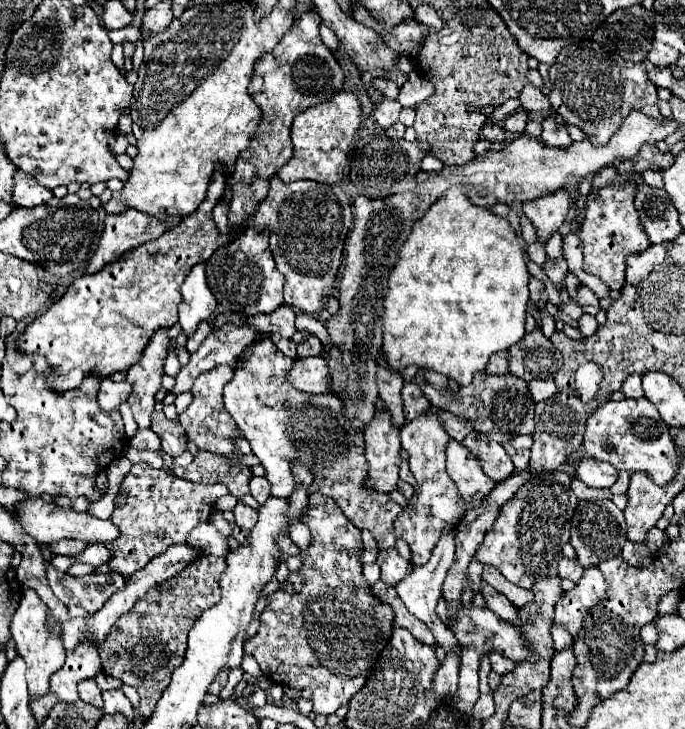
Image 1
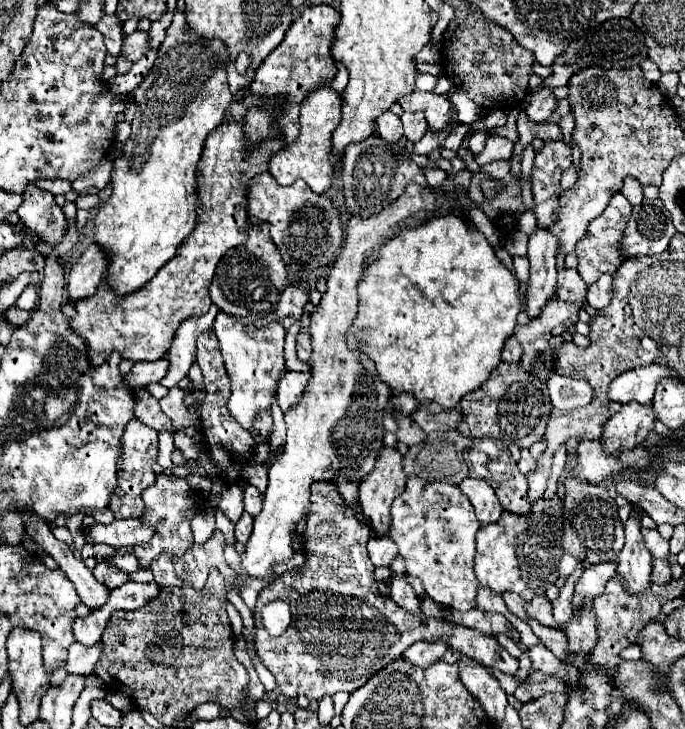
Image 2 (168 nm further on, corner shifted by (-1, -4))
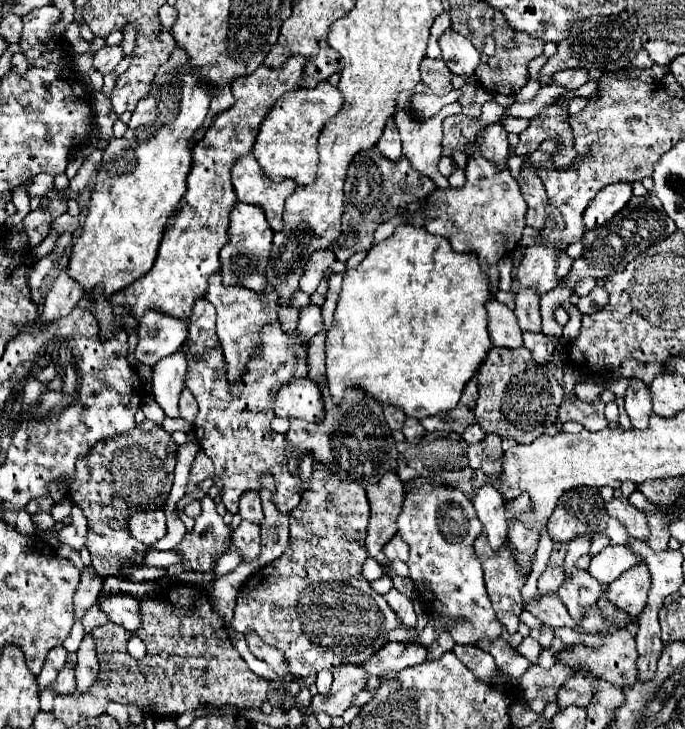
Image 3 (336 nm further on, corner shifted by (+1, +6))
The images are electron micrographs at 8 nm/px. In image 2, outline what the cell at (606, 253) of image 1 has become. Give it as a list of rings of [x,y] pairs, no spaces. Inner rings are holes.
[[[617,193],[617,195],[613,195],[613,199],[611,199],[609,205],[605,207],[605,211],[603,211],[597,219],[593,219],[593,221],[589,223],[583,241],[581,241],[581,243],[577,245],[577,249],[575,249],[575,253],[577,253],[577,257],[579,257],[579,267],[577,267],[577,271],[579,271],[581,279],[583,279],[587,285],[593,285],[603,273],[613,275],[613,273],[617,271],[617,267],[621,265],[623,259],[621,259],[619,251],[617,251],[617,243],[619,243],[621,237],[623,237],[623,231],[625,231],[625,225],[627,225],[629,215],[631,215],[631,203],[629,203],[621,193]]]

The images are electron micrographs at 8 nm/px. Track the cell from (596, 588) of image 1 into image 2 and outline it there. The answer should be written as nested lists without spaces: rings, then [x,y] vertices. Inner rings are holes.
[[[601,563],[591,565],[583,571],[581,579],[575,583],[575,595],[573,595],[573,611],[577,611],[585,597],[597,597],[605,589],[607,581],[615,575],[615,563]]]

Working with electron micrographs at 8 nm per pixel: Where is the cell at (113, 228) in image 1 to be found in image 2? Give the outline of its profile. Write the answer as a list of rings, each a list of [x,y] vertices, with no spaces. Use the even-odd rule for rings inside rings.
[[[95,243],[83,251],[83,255],[73,265],[73,269],[67,277],[69,301],[75,303],[77,299],[85,299],[95,293],[105,269],[107,269],[105,263],[107,263],[107,257],[99,251],[99,247],[95,247]]]

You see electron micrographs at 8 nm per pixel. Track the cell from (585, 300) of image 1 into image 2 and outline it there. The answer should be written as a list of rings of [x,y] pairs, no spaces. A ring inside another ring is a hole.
[[[561,269],[557,277],[557,297],[573,303],[577,301],[585,303],[585,295],[587,295],[587,285],[579,277],[577,269]]]

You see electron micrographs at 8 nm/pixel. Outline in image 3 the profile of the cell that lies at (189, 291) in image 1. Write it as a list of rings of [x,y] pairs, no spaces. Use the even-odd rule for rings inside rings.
[[[177,351],[153,367],[153,395],[169,417],[179,417],[177,401],[187,373],[187,351]]]

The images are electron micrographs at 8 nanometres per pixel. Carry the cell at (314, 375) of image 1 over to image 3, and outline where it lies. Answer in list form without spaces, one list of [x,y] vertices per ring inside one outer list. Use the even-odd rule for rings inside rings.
[[[309,377],[287,381],[277,391],[275,415],[299,417],[305,421],[321,421],[323,419],[323,399],[321,399],[317,383]]]

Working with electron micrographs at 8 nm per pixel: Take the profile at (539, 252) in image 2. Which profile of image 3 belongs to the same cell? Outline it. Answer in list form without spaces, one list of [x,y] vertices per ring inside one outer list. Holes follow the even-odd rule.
[[[521,287],[517,293],[515,315],[523,331],[541,331],[541,311],[539,293],[533,287]]]

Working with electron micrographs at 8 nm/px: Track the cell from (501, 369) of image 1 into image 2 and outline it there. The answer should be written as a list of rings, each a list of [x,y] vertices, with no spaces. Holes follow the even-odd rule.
[[[511,335],[507,341],[505,341],[505,347],[501,351],[501,359],[507,361],[507,363],[517,363],[521,359],[521,343],[517,343],[517,337]]]

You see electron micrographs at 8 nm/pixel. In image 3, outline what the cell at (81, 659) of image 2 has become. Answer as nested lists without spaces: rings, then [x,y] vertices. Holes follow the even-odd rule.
[[[69,653],[65,667],[61,669],[61,673],[55,679],[55,691],[57,695],[67,695],[75,691],[75,667],[77,667],[77,657],[73,657],[73,653]]]

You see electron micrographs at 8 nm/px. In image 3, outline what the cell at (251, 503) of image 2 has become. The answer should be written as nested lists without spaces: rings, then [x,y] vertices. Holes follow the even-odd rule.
[[[245,491],[239,501],[239,515],[247,521],[261,523],[263,521],[263,509],[261,509],[261,497],[257,491]]]

